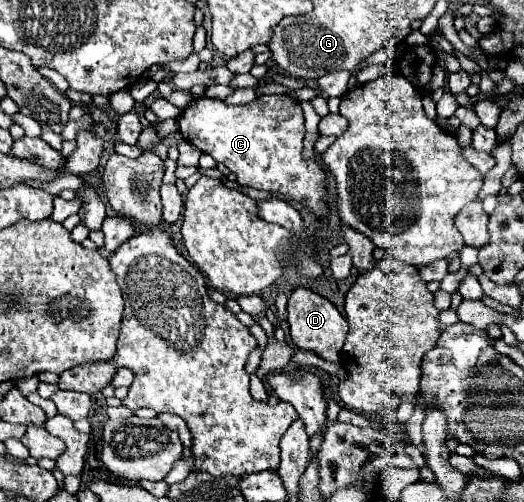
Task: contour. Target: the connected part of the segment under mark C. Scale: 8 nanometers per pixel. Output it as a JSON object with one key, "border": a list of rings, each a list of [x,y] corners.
{"border":[[[260,95],[246,105],[226,105],[220,99],[208,99],[208,97],[192,99],[192,103],[178,117],[178,127],[180,127],[182,137],[186,141],[190,141],[196,149],[212,155],[218,163],[226,165],[238,177],[240,185],[248,185],[248,187],[262,189],[268,193],[286,195],[288,199],[300,203],[302,207],[308,207],[312,211],[312,215],[316,215],[322,223],[328,223],[328,217],[330,217],[330,209],[326,205],[328,175],[322,169],[322,165],[318,163],[316,155],[312,159],[306,159],[302,155],[304,137],[306,137],[304,113],[302,113],[300,103],[296,99],[292,99],[290,95]]]}

